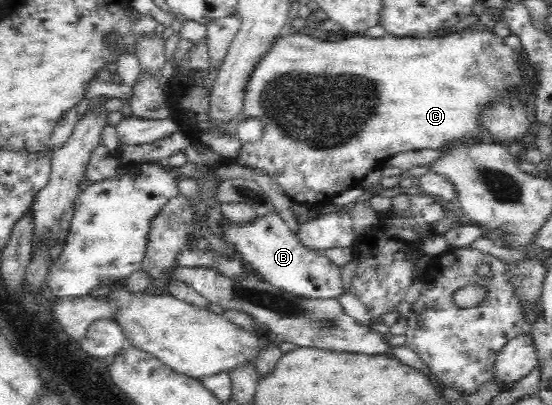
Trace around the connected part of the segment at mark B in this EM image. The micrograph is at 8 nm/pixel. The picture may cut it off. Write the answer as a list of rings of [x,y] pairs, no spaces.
[[[275,209],[263,217],[257,216],[255,222],[244,226],[235,226],[223,219],[220,229],[221,238],[232,245],[243,261],[273,287],[307,299],[333,299],[344,293],[339,266],[322,252],[305,248],[299,243],[295,233]]]

